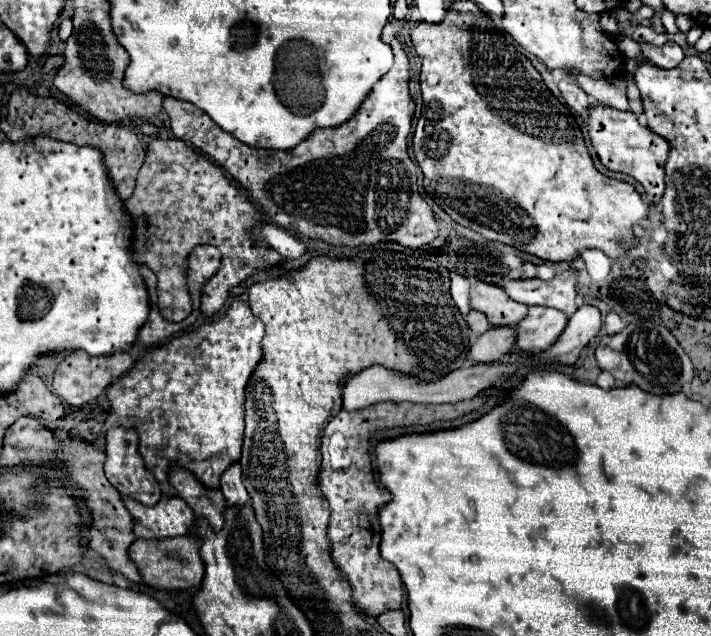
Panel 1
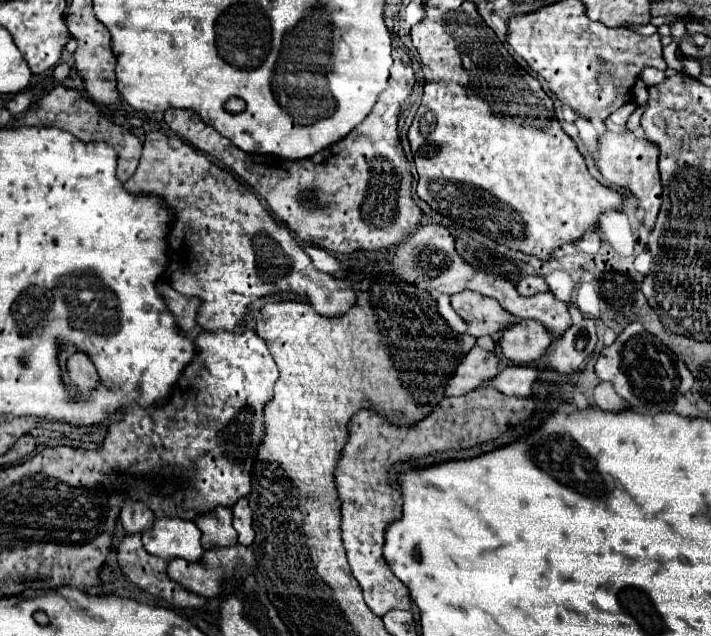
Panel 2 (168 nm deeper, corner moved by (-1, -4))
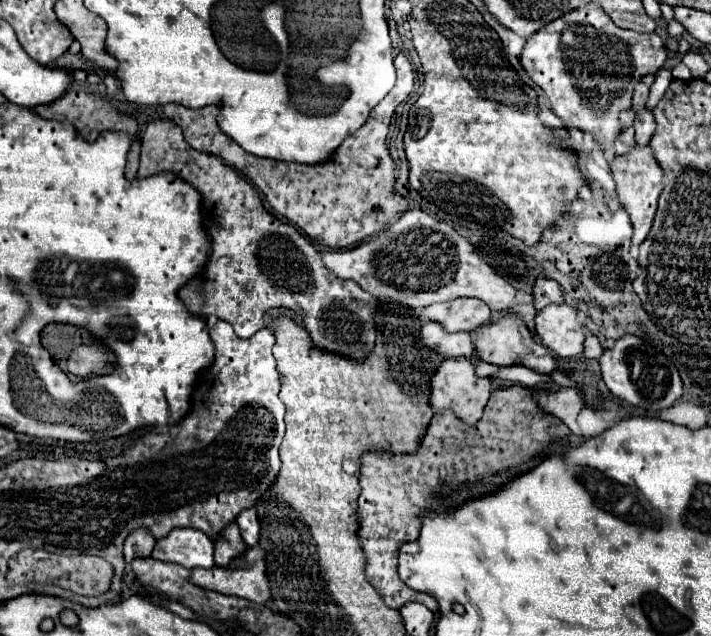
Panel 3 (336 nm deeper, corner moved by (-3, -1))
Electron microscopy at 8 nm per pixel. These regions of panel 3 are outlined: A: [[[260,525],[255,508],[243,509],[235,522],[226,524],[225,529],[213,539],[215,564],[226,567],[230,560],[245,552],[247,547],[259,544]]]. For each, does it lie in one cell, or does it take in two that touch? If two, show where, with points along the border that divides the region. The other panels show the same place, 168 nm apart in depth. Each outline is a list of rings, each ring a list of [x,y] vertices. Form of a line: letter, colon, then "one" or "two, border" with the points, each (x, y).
A: two, border (236, 522), (239, 535), (247, 546)

